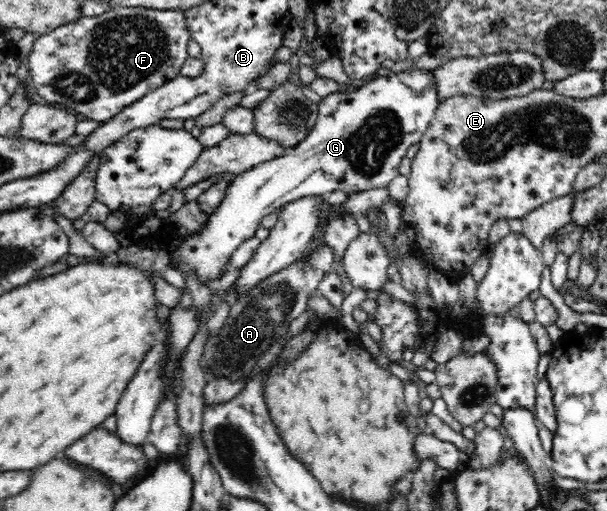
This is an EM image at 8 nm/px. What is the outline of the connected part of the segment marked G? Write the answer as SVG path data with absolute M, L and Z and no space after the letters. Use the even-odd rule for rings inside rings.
M414 68L379 76L353 91L334 92L322 98L317 105L318 117L307 139L301 141L295 149L288 149L283 156L257 163L251 170L235 175L226 190L226 196L216 212L210 215L207 225L194 236L181 237L181 249L170 253L174 266L184 271L194 269L201 282L213 281L226 273L223 267L240 244L255 235L261 217L277 213L286 203L337 190L349 194L365 189L388 188L390 182L400 175L399 167L407 150L414 144L420 144L426 135L440 103L433 74L429 70Z

